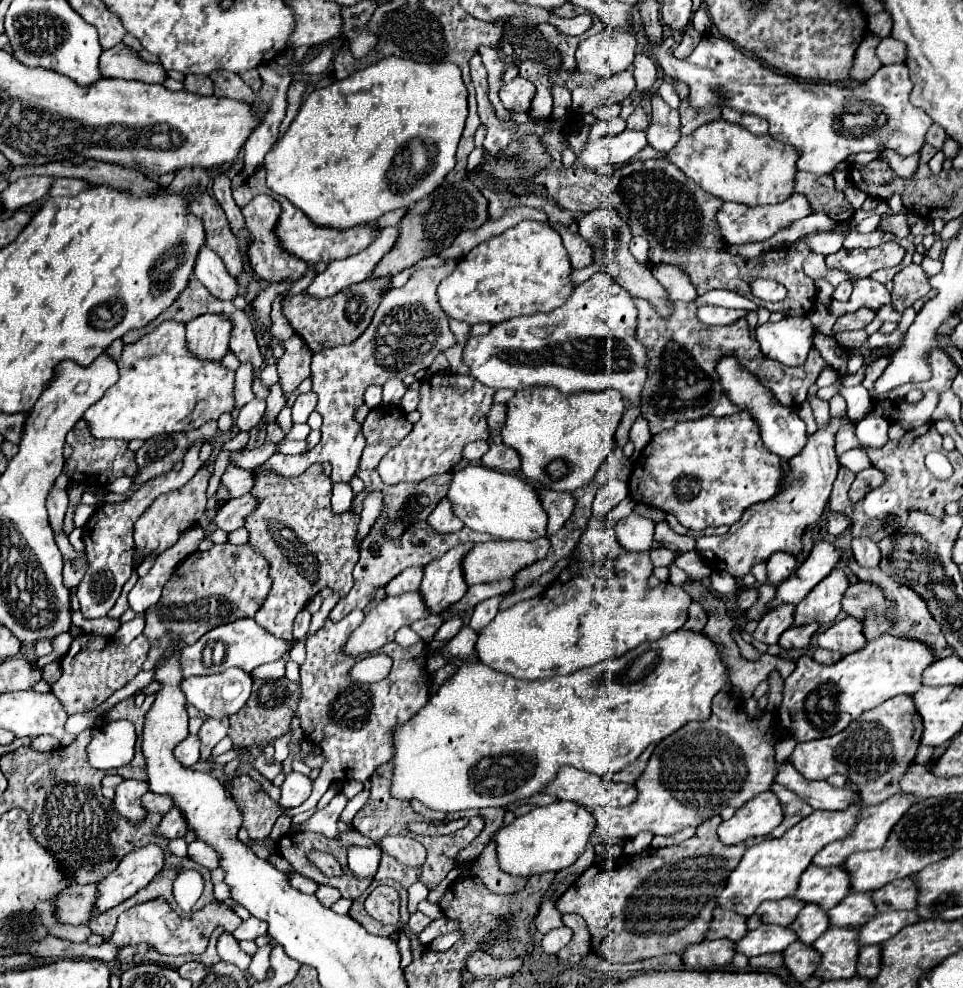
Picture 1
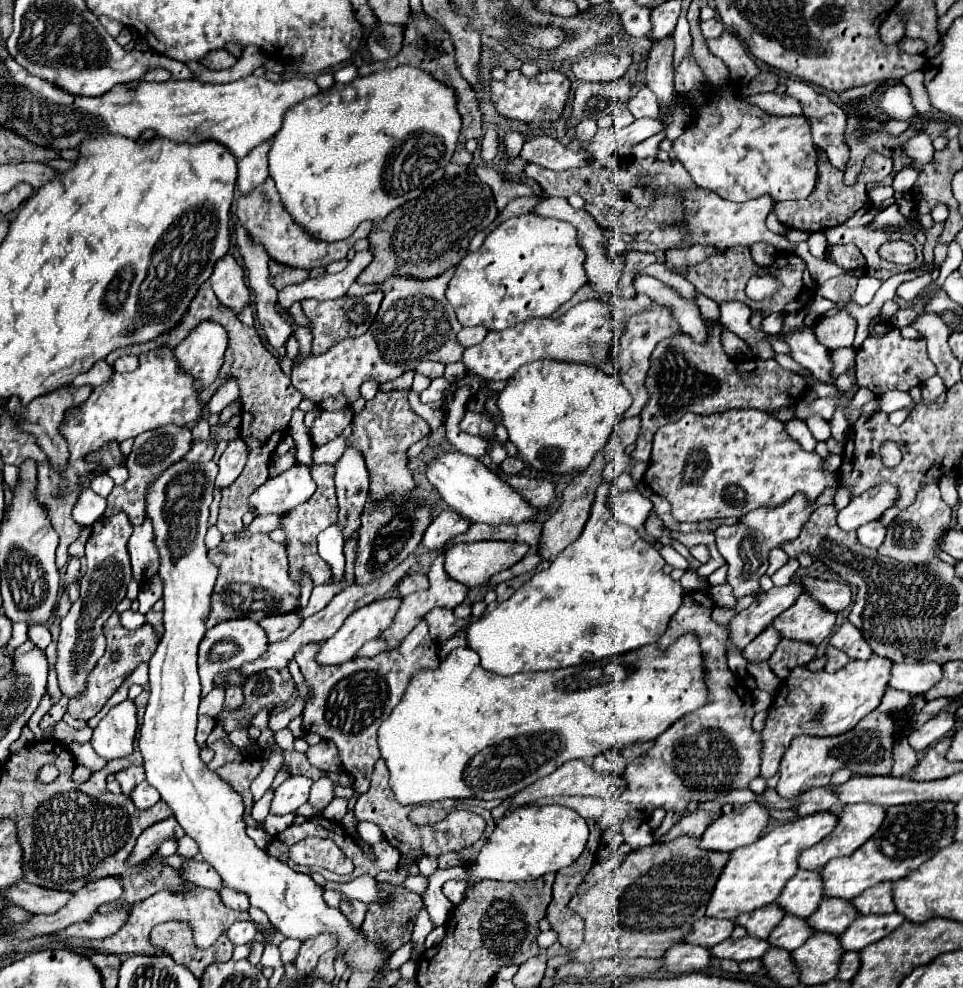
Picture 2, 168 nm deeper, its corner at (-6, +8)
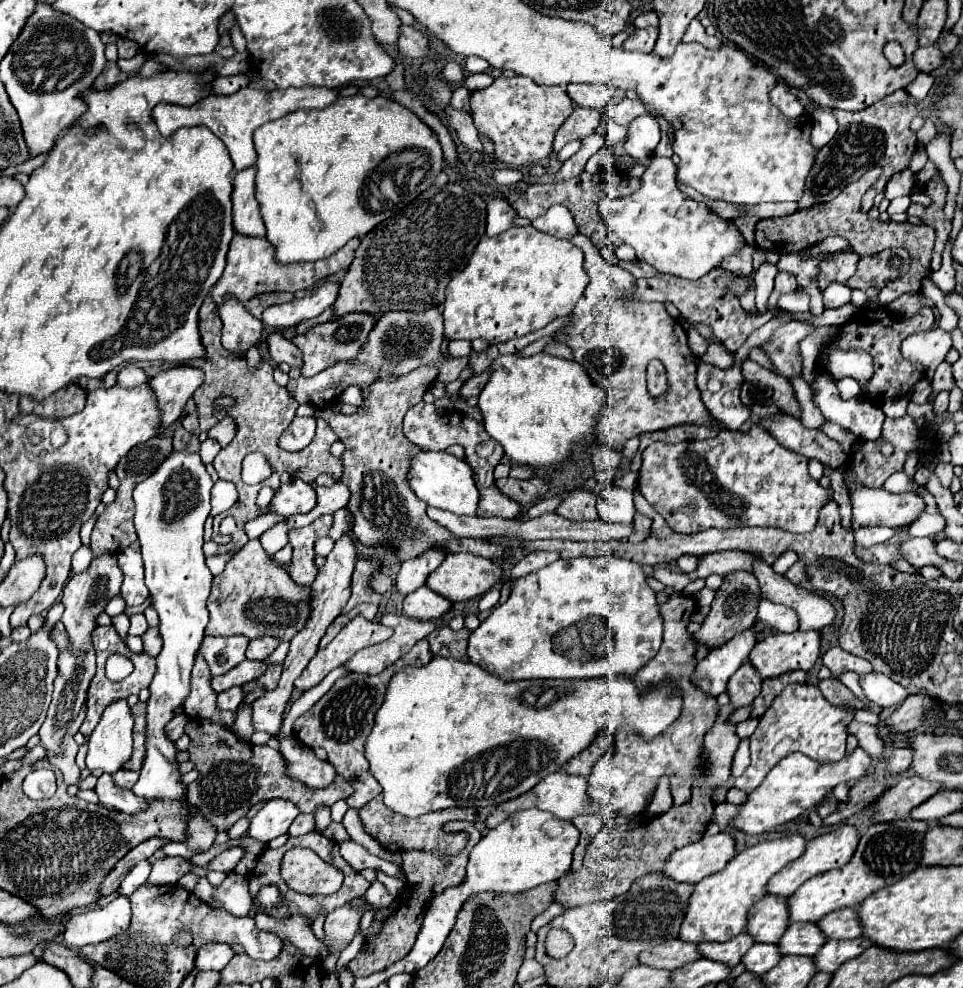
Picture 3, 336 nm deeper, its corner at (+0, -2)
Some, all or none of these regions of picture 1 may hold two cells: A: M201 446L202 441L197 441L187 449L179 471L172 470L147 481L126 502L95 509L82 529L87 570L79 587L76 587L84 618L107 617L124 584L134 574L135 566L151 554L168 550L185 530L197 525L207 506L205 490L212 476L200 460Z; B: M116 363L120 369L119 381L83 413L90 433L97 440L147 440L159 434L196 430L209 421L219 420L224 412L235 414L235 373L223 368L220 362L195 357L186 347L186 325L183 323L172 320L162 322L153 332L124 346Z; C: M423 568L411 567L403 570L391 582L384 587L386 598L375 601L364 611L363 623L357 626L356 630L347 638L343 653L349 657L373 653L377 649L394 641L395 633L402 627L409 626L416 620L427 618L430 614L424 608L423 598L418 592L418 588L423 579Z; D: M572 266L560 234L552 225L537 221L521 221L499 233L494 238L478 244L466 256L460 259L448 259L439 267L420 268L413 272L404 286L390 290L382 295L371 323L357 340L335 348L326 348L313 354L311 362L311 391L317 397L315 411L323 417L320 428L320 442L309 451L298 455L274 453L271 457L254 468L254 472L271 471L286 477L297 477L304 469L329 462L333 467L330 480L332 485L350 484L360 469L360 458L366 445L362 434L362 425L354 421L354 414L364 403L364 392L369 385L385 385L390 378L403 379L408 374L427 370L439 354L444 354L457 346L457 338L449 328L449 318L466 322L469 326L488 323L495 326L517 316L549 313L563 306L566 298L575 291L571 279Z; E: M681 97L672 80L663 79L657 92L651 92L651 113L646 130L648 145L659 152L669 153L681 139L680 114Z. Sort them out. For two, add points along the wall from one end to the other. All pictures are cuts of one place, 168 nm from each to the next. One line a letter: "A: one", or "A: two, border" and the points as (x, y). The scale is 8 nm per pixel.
A: two, border (201, 464), (180, 488), (161, 493), (134, 522), (131, 560), (135, 565)
B: one
C: two, border (417, 591), (411, 590), (399, 595), (386, 596)
D: two, border (458, 259), (452, 271), (438, 284), (436, 290), (438, 304), (448, 315)
E: two, border (656, 92), (669, 105), (677, 109)

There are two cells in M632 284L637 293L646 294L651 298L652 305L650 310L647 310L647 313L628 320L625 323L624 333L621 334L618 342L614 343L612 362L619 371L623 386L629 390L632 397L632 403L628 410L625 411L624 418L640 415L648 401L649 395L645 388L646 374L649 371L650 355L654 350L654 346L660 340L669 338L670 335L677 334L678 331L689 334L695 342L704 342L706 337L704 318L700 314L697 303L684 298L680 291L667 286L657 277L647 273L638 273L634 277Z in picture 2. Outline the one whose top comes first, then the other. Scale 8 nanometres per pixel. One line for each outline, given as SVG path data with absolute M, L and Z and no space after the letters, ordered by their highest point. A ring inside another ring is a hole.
M638 273L632 284L637 293L646 294L652 303L666 306L674 321L677 321L680 331L689 334L695 342L704 342L706 329L697 303L684 298L680 291L647 273Z
M652 303L650 310L647 313L632 317L625 323L624 333L621 334L617 343L614 343L613 348L613 364L619 371L619 377L623 386L629 390L632 403L627 411L625 411L624 418L631 418L640 415L643 407L648 401L649 395L645 388L645 380L647 371L649 371L650 355L654 350L654 346L664 338L669 338L670 335L677 334L680 327L677 321L674 321L670 310L661 304Z

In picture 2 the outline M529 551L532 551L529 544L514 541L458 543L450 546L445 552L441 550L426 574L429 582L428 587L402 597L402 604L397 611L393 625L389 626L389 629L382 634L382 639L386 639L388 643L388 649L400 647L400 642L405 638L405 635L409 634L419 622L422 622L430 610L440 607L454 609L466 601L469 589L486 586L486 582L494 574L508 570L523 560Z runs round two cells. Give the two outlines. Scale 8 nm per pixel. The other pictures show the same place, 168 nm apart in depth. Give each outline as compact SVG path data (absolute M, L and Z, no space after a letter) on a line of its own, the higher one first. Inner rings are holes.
M477 541L458 543L446 549L444 566L449 577L471 589L477 586L486 586L486 582L494 574L508 570L517 562L523 560L529 551L532 551L532 548L525 542Z
M440 551L437 554L437 558L435 558L429 568L429 572L427 572L428 578L428 587L423 590L417 590L417 592L413 592L408 596L402 597L402 604L399 610L397 611L396 618L394 618L394 622L392 626L389 626L388 630L382 634L382 639L386 639L388 643L388 649L393 649L396 647L400 647L400 642L405 638L405 635L409 634L411 630L413 630L414 626L417 626L419 622L424 620L424 616L430 612L430 610L434 610L440 607L452 608L459 606L466 601L466 596L470 591L469 587L465 587L465 585L456 582L453 578L449 577L445 570L445 552Z

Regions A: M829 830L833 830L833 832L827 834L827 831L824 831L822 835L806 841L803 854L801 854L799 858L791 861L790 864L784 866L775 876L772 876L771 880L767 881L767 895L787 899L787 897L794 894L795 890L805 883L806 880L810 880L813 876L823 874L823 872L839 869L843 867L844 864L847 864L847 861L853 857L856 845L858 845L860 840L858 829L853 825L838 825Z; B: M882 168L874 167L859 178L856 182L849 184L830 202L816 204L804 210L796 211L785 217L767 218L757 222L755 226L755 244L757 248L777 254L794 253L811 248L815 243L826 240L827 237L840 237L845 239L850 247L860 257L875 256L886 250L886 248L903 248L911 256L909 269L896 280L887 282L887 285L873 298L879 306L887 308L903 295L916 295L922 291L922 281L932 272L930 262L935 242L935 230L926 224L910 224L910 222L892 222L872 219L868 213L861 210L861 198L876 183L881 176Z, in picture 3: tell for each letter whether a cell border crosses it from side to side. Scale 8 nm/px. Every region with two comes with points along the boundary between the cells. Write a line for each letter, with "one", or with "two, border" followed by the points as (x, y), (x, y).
A: one
B: one

